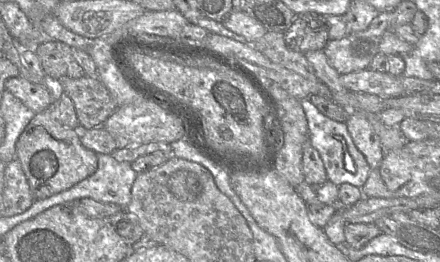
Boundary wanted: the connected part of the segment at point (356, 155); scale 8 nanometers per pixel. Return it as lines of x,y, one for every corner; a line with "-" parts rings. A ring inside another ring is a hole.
307,97
301,99
300,102
307,119
308,140
323,161
327,179
336,186
349,183
361,188
366,183
371,168
365,156
354,144
346,122
338,122
326,117

